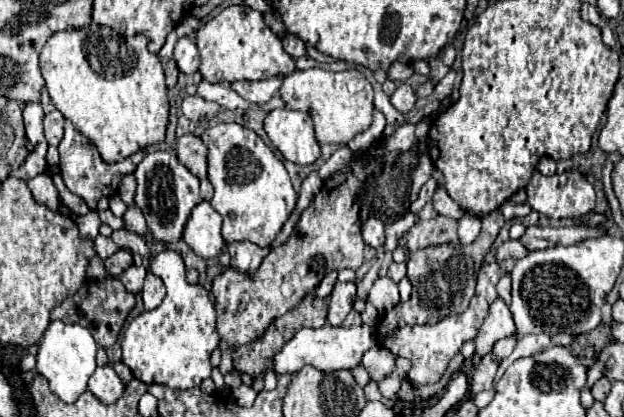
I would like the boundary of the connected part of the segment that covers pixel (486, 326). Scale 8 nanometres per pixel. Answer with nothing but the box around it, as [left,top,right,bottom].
[474,298,514,360]

